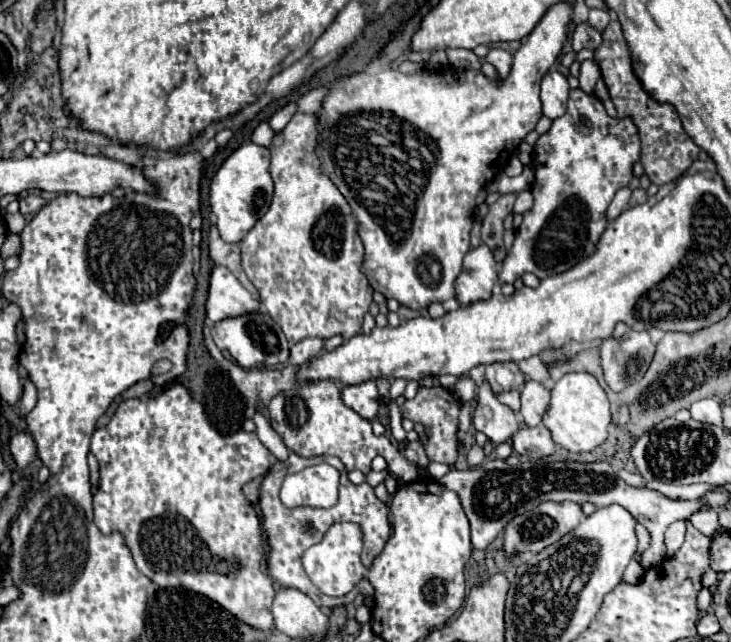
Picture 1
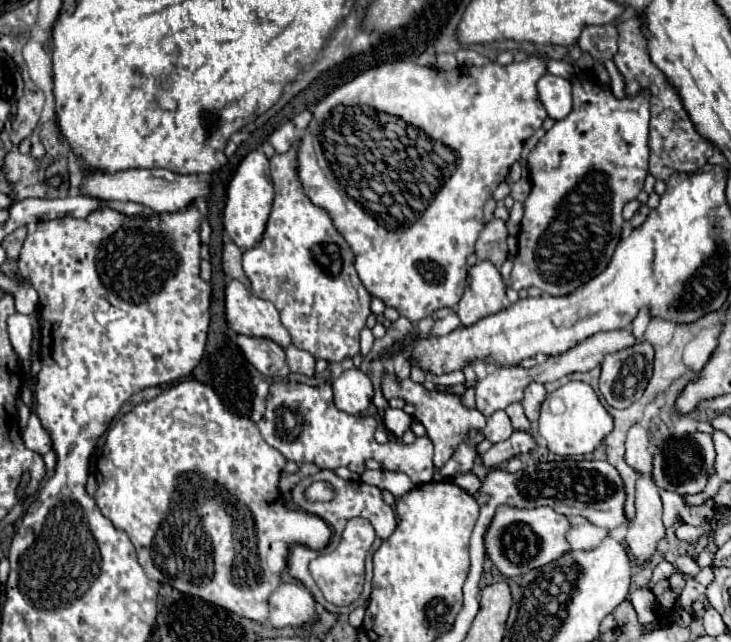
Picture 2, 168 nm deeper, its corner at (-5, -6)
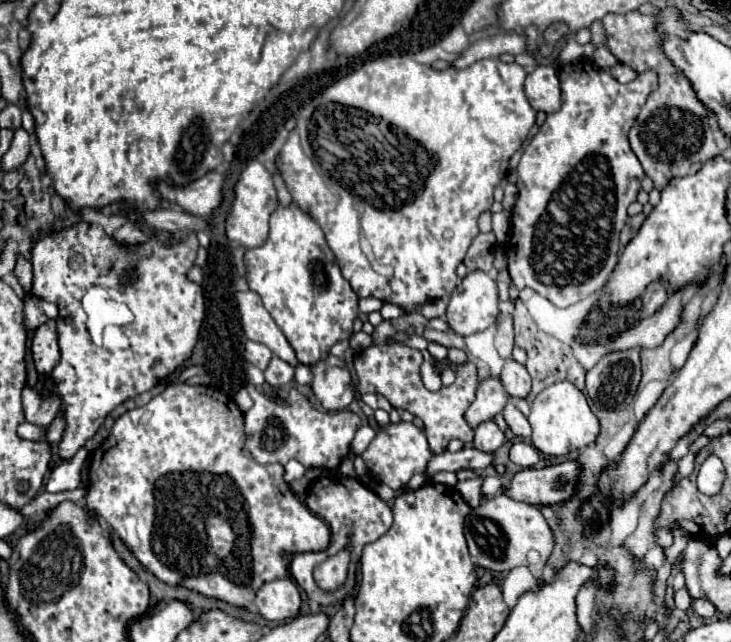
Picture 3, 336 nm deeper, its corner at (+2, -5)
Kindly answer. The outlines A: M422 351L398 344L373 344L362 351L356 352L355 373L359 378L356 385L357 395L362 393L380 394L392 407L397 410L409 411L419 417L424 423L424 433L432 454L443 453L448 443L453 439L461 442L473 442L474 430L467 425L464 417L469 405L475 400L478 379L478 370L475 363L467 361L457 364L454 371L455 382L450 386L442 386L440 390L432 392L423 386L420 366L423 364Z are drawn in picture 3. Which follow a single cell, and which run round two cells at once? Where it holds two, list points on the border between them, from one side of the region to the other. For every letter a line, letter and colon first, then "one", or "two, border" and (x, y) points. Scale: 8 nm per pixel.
A: one

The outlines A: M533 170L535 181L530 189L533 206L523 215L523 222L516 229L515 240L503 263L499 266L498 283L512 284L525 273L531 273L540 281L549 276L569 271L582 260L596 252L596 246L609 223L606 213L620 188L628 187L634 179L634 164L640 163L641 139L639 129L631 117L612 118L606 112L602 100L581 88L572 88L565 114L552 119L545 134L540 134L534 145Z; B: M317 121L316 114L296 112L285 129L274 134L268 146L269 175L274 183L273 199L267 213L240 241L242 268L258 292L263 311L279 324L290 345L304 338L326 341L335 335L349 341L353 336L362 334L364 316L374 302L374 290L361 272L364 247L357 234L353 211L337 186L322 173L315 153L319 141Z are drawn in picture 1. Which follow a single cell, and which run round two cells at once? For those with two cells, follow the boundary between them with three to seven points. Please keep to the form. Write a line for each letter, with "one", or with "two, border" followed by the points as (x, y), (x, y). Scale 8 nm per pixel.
A: one
B: one

